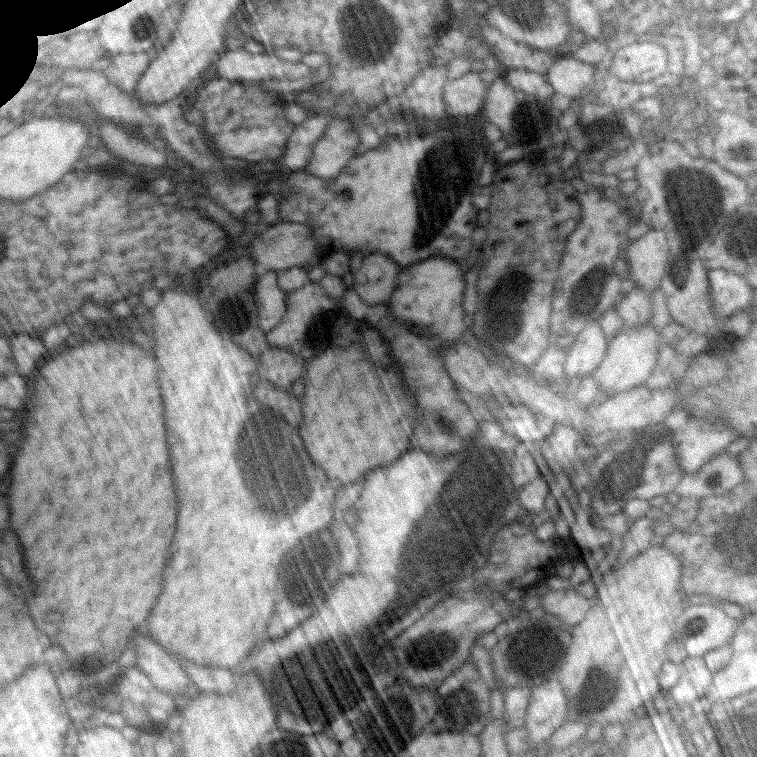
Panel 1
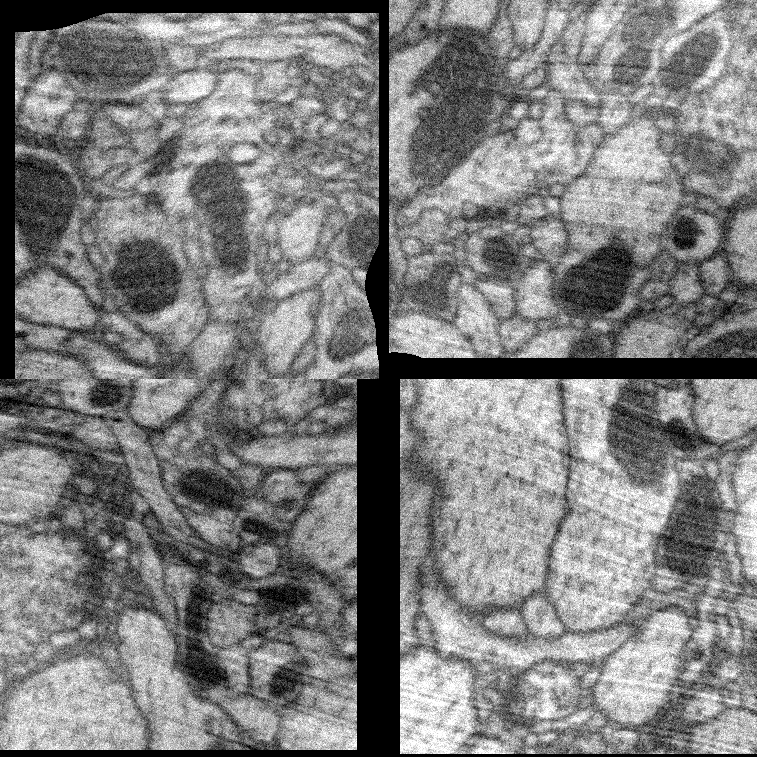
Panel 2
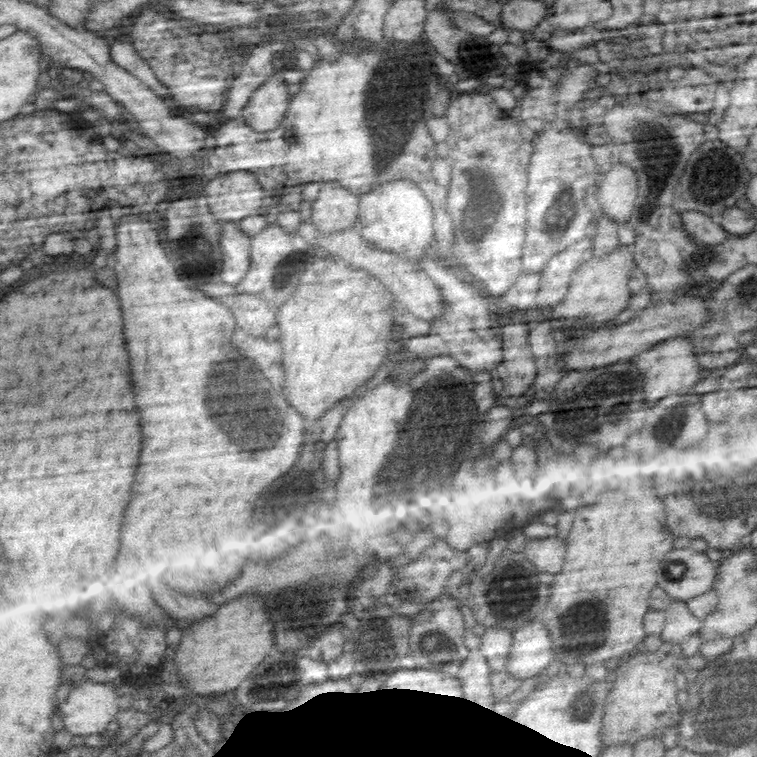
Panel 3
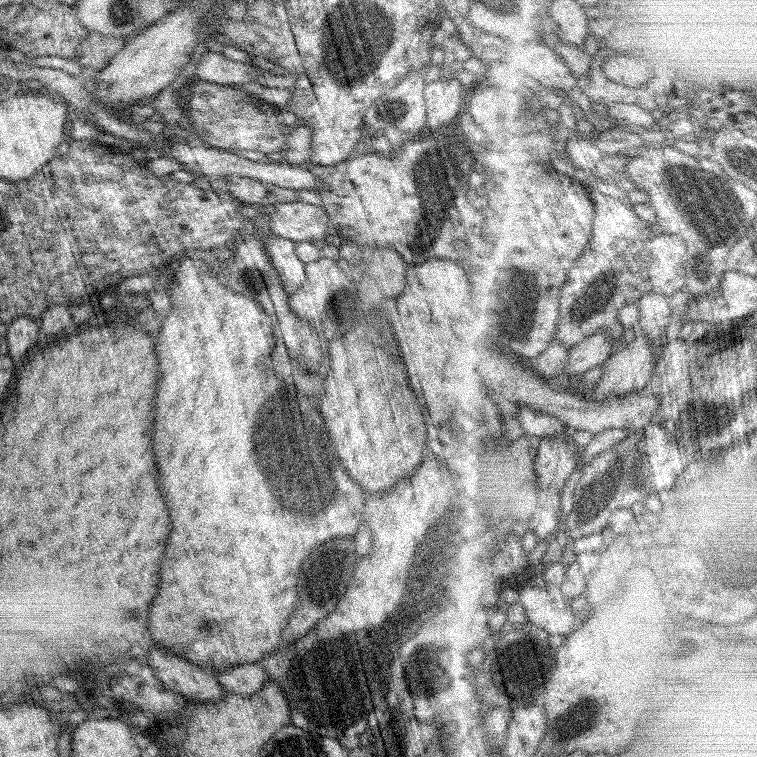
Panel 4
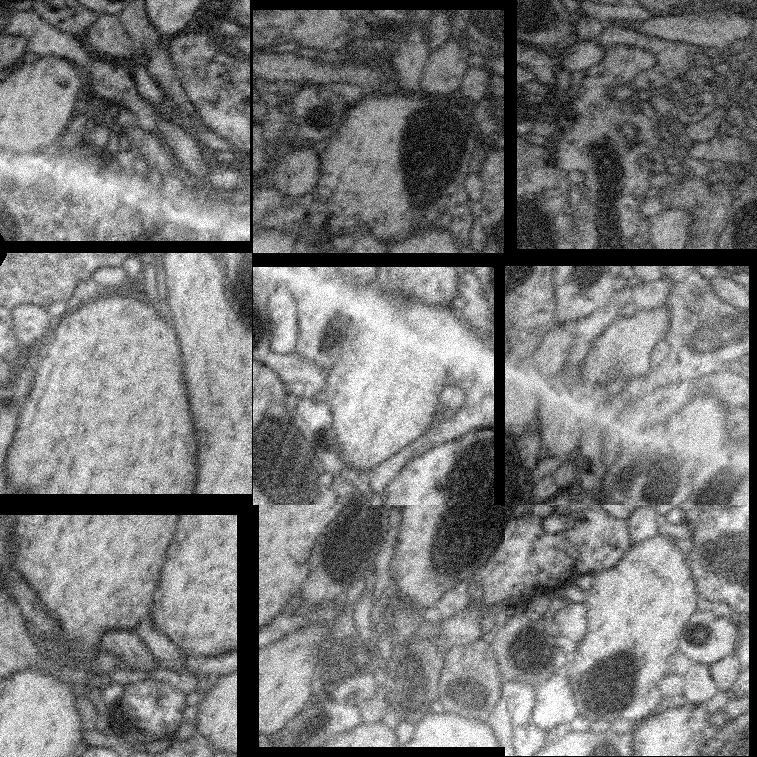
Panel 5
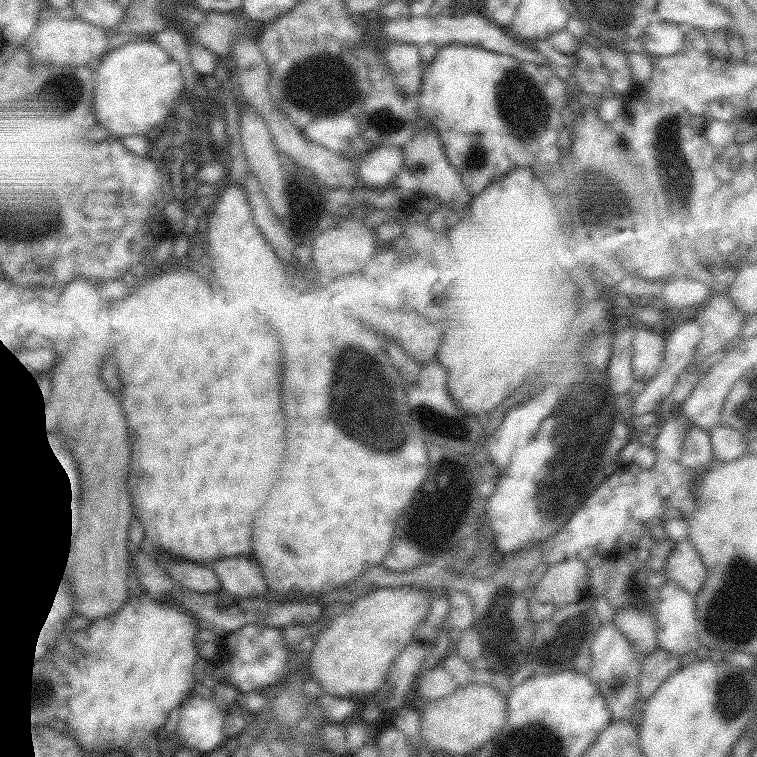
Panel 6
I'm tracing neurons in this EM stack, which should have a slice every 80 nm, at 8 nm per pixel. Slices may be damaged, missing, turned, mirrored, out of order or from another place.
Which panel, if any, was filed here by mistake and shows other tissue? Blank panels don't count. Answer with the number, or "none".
none

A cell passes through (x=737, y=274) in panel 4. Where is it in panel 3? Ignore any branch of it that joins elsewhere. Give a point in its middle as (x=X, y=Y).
(x=702, y=228)

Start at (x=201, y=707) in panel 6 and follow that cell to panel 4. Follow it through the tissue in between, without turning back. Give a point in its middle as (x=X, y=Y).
(x=104, y=748)

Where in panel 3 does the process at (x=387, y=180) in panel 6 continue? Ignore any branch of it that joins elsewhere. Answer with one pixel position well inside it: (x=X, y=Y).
(x=268, y=106)

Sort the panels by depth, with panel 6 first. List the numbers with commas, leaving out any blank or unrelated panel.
6, 2, 5, 3, 1, 4

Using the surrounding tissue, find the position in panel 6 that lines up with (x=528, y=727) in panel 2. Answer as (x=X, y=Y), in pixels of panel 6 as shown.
(x=233, y=691)

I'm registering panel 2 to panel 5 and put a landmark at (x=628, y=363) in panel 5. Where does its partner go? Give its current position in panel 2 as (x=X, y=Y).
(x=271, y=375)

